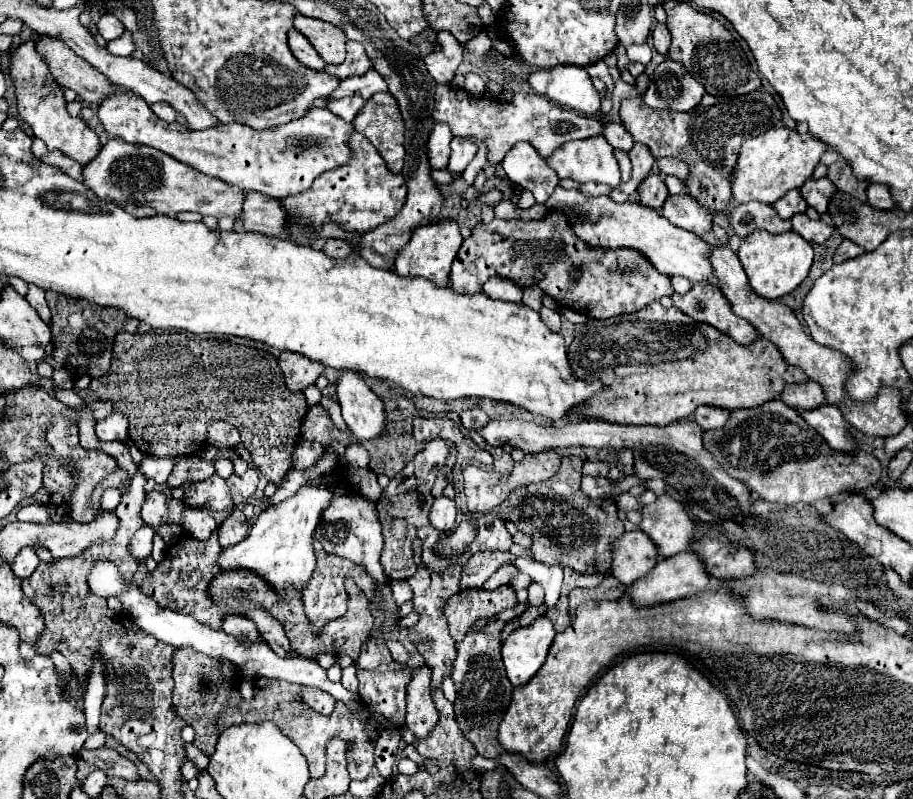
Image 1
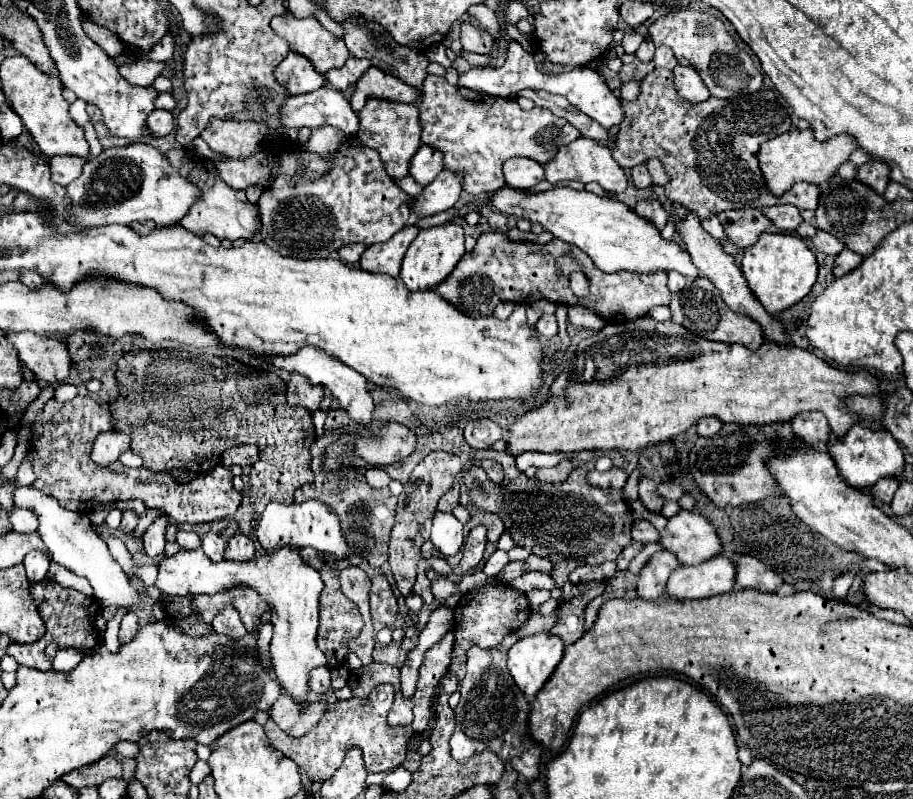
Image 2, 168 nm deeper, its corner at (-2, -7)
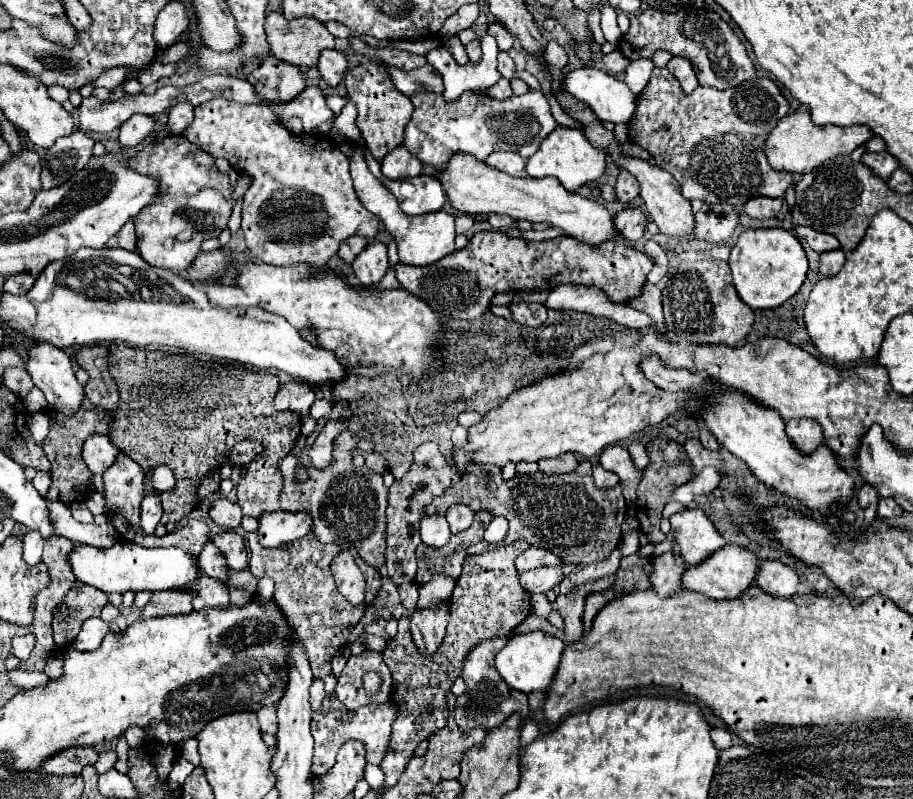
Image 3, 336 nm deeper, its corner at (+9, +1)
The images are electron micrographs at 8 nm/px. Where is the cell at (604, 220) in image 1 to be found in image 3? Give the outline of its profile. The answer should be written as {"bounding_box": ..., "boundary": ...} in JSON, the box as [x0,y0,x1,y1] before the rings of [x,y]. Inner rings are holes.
{"bounding_box":[433,154,617,244],"boundary":[[[453,154],[443,170],[433,176],[441,182],[449,204],[461,214],[507,214],[515,220],[549,222],[553,228],[563,228],[567,236],[583,244],[601,244],[617,236],[613,218],[595,200],[587,200],[575,192],[567,192],[555,178],[511,178],[505,172],[487,168],[485,162],[475,160],[471,154]]]}

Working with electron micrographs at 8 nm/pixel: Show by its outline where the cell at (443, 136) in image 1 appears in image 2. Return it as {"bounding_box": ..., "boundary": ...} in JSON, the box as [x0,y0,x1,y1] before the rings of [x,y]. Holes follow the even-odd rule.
{"bounding_box":[410,144,444,186],"boundary":[[[424,144],[418,148],[416,156],[410,162],[410,174],[422,186],[430,184],[442,170],[444,170],[442,154],[436,148],[430,148],[430,146],[424,146]]]}

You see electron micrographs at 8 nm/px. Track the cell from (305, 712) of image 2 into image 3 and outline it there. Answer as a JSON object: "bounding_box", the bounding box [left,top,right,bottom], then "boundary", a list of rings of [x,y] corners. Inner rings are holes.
{"bounding_box":[257,706,277,734],"boundary":[[[263,706],[257,716],[259,716],[259,728],[265,734],[277,734],[277,708],[275,706]]]}

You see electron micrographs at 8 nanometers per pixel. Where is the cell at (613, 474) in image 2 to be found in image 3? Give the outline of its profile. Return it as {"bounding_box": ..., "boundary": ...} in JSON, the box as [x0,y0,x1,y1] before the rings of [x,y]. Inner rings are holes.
{"bounding_box":[593,464,619,488],"boundary":[[[599,464],[593,466],[593,480],[595,480],[597,488],[613,488],[615,484],[619,484],[619,476],[609,472],[609,470],[605,470]]]}

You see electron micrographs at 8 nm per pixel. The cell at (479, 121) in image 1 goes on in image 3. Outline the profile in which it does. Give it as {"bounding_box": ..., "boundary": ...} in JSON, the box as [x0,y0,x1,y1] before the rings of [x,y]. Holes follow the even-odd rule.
{"bounding_box":[405,90,557,164],"boundary":[[[529,90],[523,96],[495,100],[485,94],[465,92],[459,102],[447,104],[443,96],[417,92],[411,96],[415,112],[405,128],[405,146],[423,164],[443,164],[451,152],[467,152],[477,160],[485,160],[491,152],[511,150],[523,158],[531,158],[539,144],[557,126],[551,116],[547,98],[539,90]]]}

